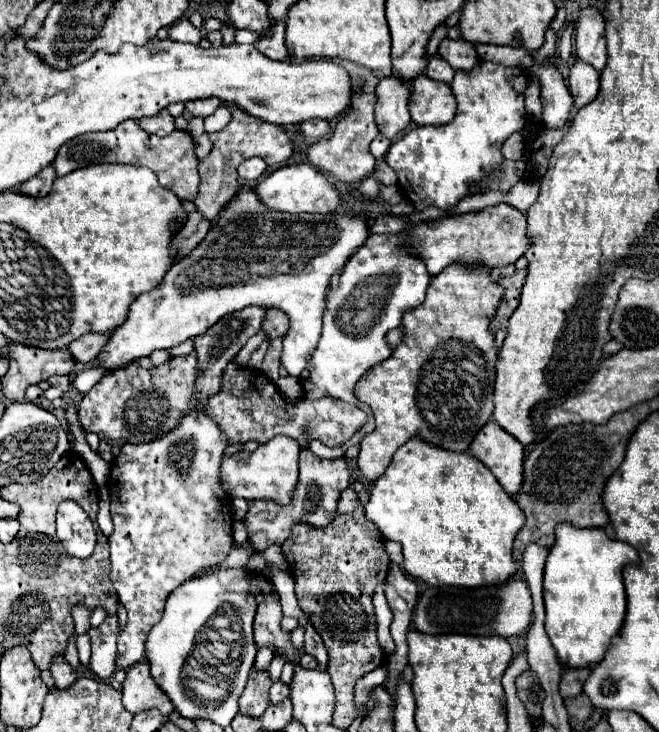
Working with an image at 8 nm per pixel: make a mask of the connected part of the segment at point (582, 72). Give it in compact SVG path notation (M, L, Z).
M576 60L570 68L568 86L574 96L574 108L578 110L596 98L600 90L600 72L596 72L592 64Z

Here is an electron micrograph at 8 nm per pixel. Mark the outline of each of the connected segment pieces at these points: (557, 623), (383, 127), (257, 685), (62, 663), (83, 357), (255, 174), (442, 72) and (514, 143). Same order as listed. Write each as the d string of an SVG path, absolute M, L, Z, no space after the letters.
M568 522L556 526L556 544L544 568L546 634L566 666L588 668L604 658L626 616L622 570L628 564L640 564L638 552L608 538L604 528L576 528Z
M390 76L380 80L376 88L376 124L382 136L394 140L408 124L410 124L410 112L408 112L408 98L410 98L410 86L406 82L400 82L400 78Z
M250 672L244 694L240 696L240 712L248 716L260 716L268 708L268 690L272 680L268 672Z
M56 656L52 666L50 666L50 672L56 680L56 688L68 688L76 682L76 670L64 660L64 656Z
M84 334L82 338L74 340L68 348L70 348L74 360L78 360L86 366L94 366L96 358L102 352L106 342L108 342L108 334Z
M248 158L238 166L238 176L246 182L254 182L264 174L266 168L268 168L268 164L262 158Z
M432 56L428 60L428 68L426 68L426 76L438 82L446 82L450 84L454 78L454 70L446 64L446 60L442 60L440 56Z
M512 134L506 144L502 146L502 154L506 160L520 160L520 156L524 156L524 138L522 134Z

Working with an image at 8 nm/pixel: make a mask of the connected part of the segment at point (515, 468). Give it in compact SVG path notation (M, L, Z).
M490 420L476 434L468 452L496 476L510 496L520 492L524 482L524 446L500 430L496 422Z

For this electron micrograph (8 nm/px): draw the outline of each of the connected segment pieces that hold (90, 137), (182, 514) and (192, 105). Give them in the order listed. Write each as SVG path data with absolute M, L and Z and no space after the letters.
M124 120L114 130L92 132L92 134L84 134L66 142L58 150L58 156L54 160L54 170L56 170L56 176L66 176L68 172L76 168L102 164L102 162L140 164L140 166L150 168L158 176L160 186L164 186L166 190L172 190L178 198L192 200L198 194L198 184L200 184L198 158L194 152L194 140L184 130L174 130L172 134L160 138L160 136L140 130L136 120Z
M248 306L240 312L228 314L220 318L204 336L194 338L194 350L198 356L198 378L194 398L190 402L188 412L180 418L176 428L148 444L124 444L120 448L120 456L112 462L112 474L108 480L110 490L110 514L114 520L114 534L108 538L110 544L110 558L112 558L112 572L110 580L120 596L120 602L128 610L128 624L118 634L118 656L116 666L128 670L136 662L144 662L144 642L152 626L156 626L162 618L166 598L172 594L176 586L184 580L190 580L198 570L204 566L214 566L222 562L234 546L232 540L232 506L226 492L220 486L220 460L224 450L230 446L224 440L224 432L220 432L218 424L206 416L204 406L210 396L220 392L222 372L232 362L232 358L244 348L246 340L254 336L264 318L264 310L260 306Z
M208 98L208 100L192 100L192 102L188 102L188 104L186 104L186 110L192 112L192 116L206 118L206 116L210 116L218 106L220 106L220 100Z

